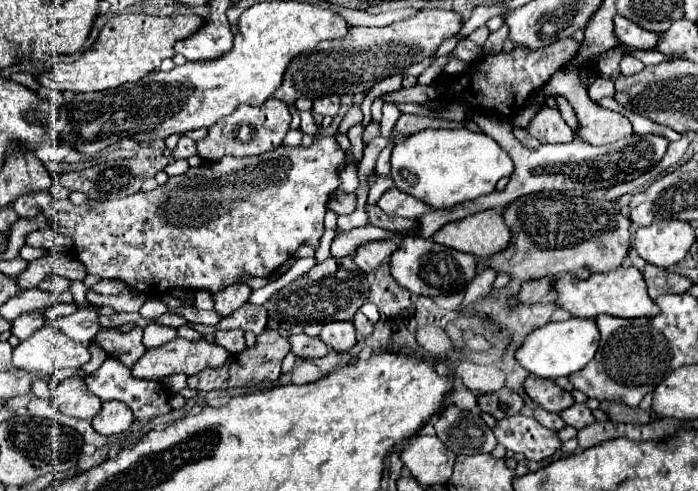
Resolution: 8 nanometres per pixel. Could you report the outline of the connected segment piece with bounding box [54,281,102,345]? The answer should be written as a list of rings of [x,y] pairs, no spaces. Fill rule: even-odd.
[[[72,281],[72,287],[70,287],[72,295],[74,295],[74,305],[78,305],[78,309],[64,317],[64,319],[58,319],[54,325],[58,329],[62,329],[70,339],[76,339],[84,345],[90,343],[90,339],[94,337],[94,333],[98,333],[102,327],[100,327],[100,321],[98,321],[98,311],[90,305],[90,301],[86,299],[86,287],[80,283],[80,281]]]

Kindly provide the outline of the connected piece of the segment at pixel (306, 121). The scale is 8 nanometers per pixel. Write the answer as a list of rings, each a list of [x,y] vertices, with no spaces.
[[[302,111],[302,113],[300,113],[300,117],[302,117],[302,123],[300,123],[302,133],[306,133],[306,135],[310,135],[310,137],[318,137],[318,135],[320,135],[320,131],[322,131],[322,125],[314,121],[312,113]]]

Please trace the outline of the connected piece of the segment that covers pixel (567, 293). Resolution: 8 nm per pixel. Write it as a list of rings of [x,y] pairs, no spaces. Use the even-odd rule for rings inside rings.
[[[630,263],[608,273],[594,273],[588,279],[578,279],[576,275],[566,273],[556,279],[554,287],[558,291],[556,303],[562,309],[570,311],[574,317],[596,317],[600,313],[608,313],[614,317],[654,317],[660,313],[658,305],[648,295],[642,271],[638,271]]]

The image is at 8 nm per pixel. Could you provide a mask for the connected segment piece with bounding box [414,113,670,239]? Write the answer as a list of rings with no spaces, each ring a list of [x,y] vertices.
[[[474,113],[472,121],[478,123],[478,127],[482,129],[482,133],[490,135],[514,161],[516,171],[514,177],[510,177],[506,189],[502,193],[494,191],[490,195],[482,195],[474,201],[466,201],[460,205],[454,205],[450,209],[432,209],[426,215],[422,215],[416,221],[416,229],[414,235],[422,237],[422,239],[430,239],[440,227],[444,227],[450,221],[458,221],[464,219],[472,213],[480,213],[492,207],[506,207],[510,201],[516,201],[524,195],[530,193],[540,193],[540,191],[592,191],[592,189],[606,189],[624,181],[632,181],[644,173],[648,173],[652,167],[656,167],[666,149],[668,149],[668,139],[662,135],[632,135],[626,137],[622,141],[610,143],[610,145],[602,145],[602,147],[594,147],[590,143],[584,143],[580,139],[574,139],[570,143],[562,143],[562,145],[540,145],[538,149],[528,149],[524,147],[514,135],[512,135],[512,123],[506,117],[494,117],[494,113]]]

